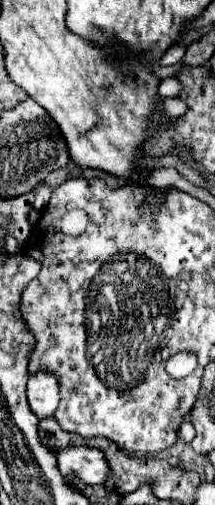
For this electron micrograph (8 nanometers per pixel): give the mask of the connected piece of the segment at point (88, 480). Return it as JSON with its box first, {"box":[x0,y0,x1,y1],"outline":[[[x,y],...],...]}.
{"box":[56,447,110,485],"outline":[[[64,447],[56,451],[56,461],[60,473],[66,477],[70,473],[76,475],[86,485],[104,485],[110,475],[108,461],[102,451],[90,447]]]}

